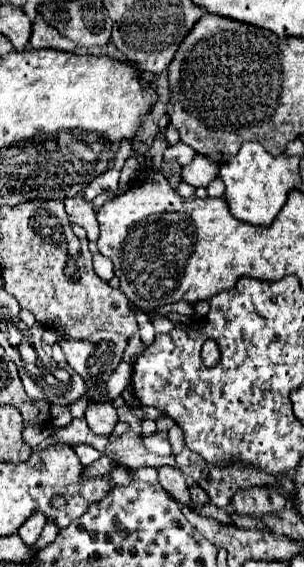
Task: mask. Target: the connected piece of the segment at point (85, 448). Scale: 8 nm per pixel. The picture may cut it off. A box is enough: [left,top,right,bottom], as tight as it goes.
[74,445,101,468]

